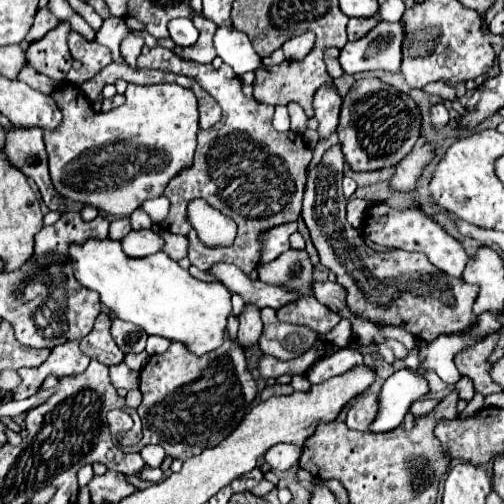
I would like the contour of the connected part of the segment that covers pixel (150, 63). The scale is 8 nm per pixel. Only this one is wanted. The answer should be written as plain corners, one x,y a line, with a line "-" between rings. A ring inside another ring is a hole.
152,47
148,55
138,57
138,67
196,77
200,87
208,91
222,107
222,119
210,129
200,129
192,167
182,169
168,183
164,195
170,199
170,215
162,223
162,227
170,233
182,233
190,239
188,259
200,271
206,271
212,263
232,263
242,273
250,275
250,271
256,269
256,259
260,257
256,235
264,227
298,219
306,185
306,167
312,159
312,151
304,145
298,133
290,129
278,133
272,127
274,107
260,105
248,99
242,93
242,83
230,65
222,65
216,69
212,63
186,61
170,49
-
194,199
206,199
214,209
236,221
238,233
234,245
206,247
198,239
198,233
194,231
186,215
186,207

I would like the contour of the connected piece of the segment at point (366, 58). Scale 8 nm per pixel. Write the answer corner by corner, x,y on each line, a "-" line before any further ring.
380,21
372,31
368,31
362,39
358,41
348,41
344,49
340,51
340,65
346,73
362,73
362,71
390,71
396,73
400,71
402,63
402,41
404,41
404,23
388,23

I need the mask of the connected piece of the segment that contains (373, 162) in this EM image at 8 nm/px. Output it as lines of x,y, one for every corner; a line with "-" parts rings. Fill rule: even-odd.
366,77
350,87
348,95
342,99
338,139
346,163
354,171
372,171
388,165
396,165
404,159
412,145
420,137
420,113
416,103
396,91
392,85
382,83
376,77

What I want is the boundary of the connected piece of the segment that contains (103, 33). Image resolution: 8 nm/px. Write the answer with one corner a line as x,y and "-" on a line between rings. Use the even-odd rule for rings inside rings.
108,17
104,19
102,27
96,33
96,41
106,45
112,51
112,61
114,63
126,63
122,53
120,53
120,43
124,41
124,37
128,35
128,27
124,19
118,17

